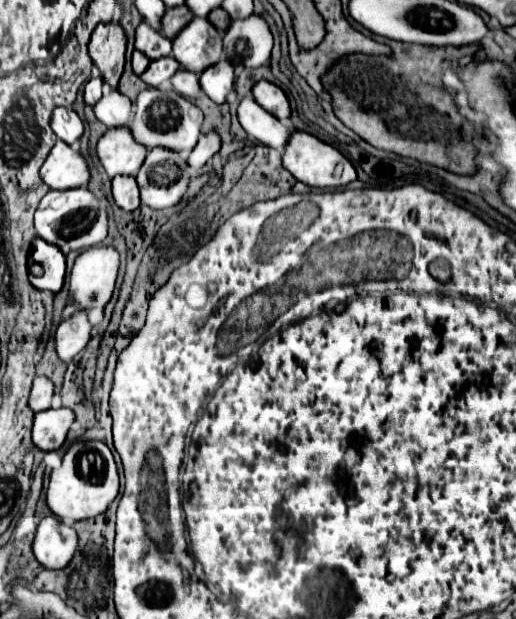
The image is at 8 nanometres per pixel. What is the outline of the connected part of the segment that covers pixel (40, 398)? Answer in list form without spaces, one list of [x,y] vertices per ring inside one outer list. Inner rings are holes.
[[[38,376],[34,380],[32,392],[30,392],[30,408],[34,412],[48,410],[52,406],[52,396],[54,396],[54,384],[46,376]]]

